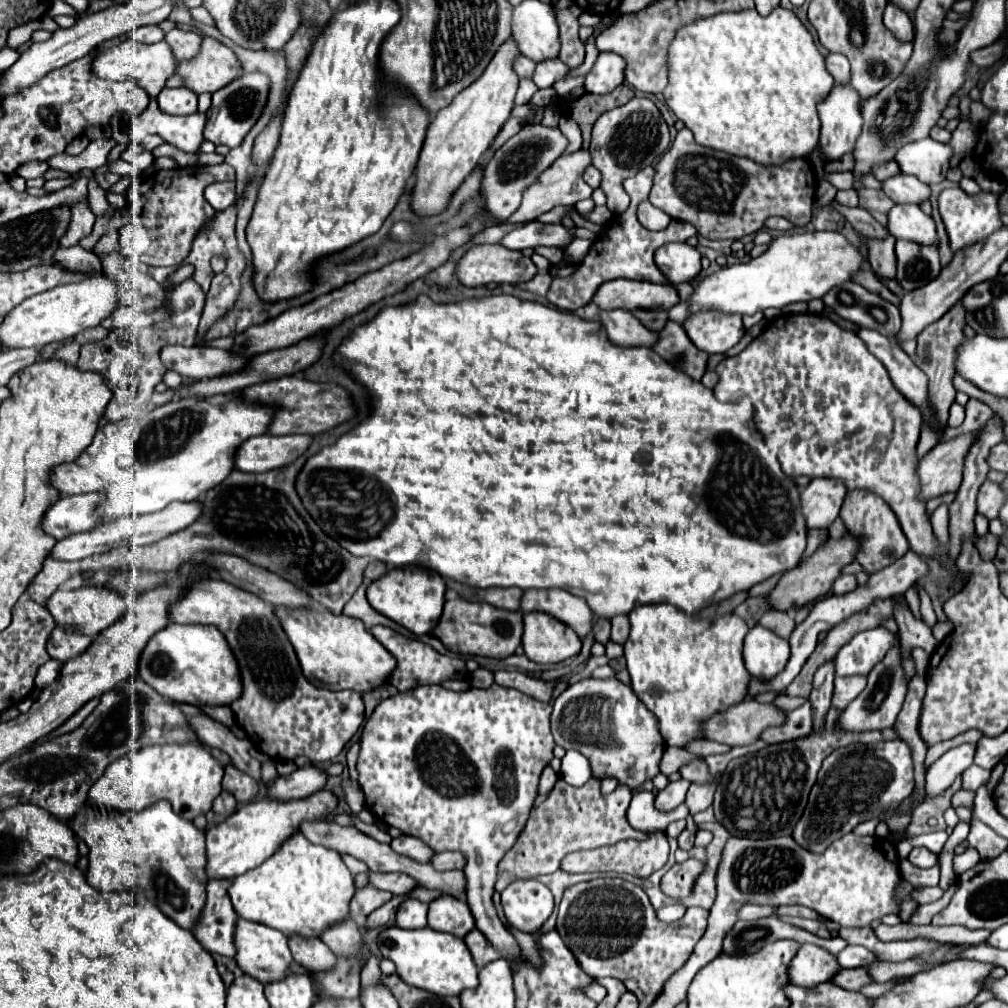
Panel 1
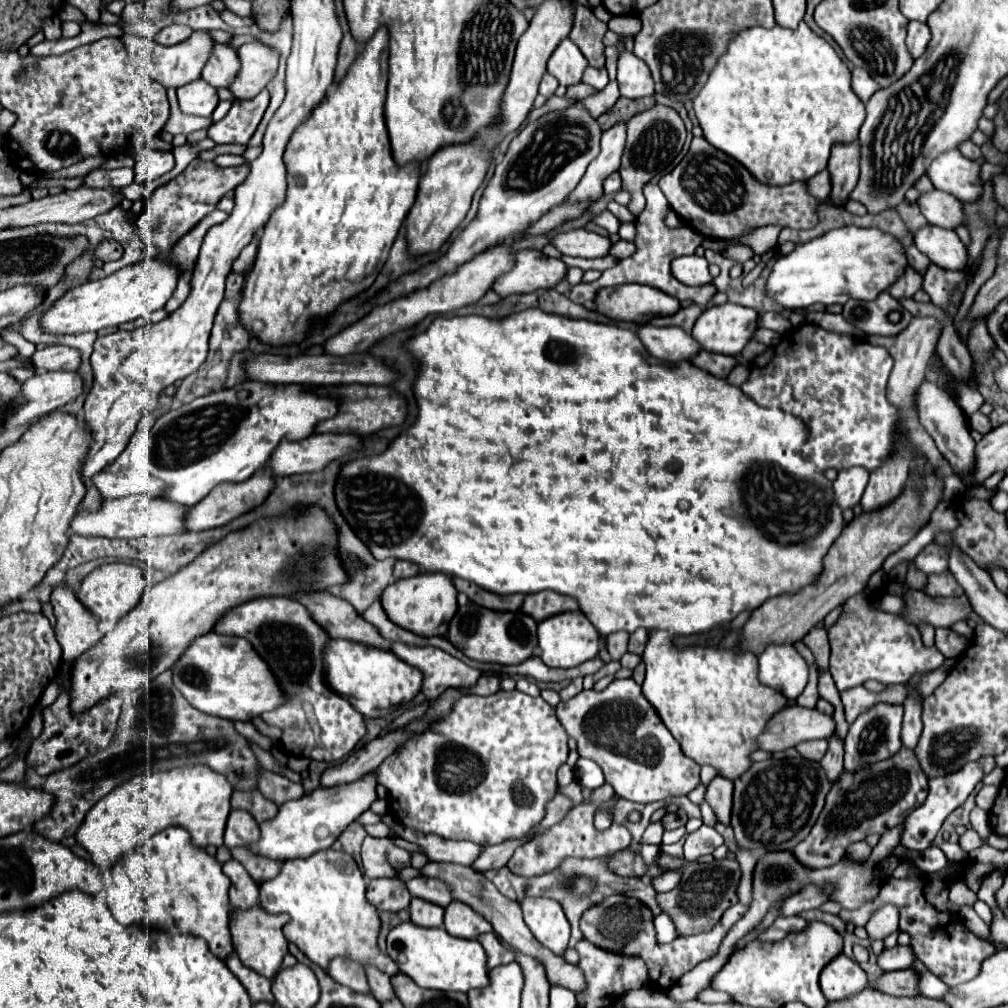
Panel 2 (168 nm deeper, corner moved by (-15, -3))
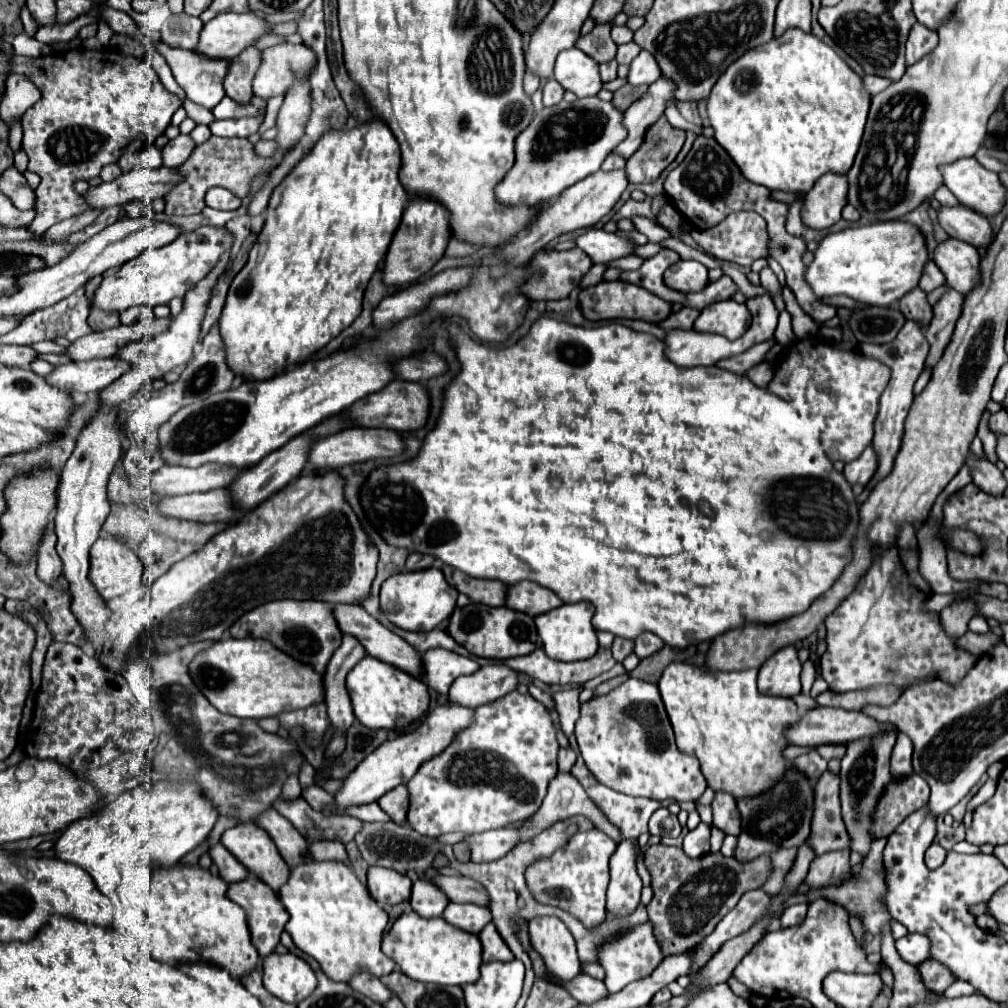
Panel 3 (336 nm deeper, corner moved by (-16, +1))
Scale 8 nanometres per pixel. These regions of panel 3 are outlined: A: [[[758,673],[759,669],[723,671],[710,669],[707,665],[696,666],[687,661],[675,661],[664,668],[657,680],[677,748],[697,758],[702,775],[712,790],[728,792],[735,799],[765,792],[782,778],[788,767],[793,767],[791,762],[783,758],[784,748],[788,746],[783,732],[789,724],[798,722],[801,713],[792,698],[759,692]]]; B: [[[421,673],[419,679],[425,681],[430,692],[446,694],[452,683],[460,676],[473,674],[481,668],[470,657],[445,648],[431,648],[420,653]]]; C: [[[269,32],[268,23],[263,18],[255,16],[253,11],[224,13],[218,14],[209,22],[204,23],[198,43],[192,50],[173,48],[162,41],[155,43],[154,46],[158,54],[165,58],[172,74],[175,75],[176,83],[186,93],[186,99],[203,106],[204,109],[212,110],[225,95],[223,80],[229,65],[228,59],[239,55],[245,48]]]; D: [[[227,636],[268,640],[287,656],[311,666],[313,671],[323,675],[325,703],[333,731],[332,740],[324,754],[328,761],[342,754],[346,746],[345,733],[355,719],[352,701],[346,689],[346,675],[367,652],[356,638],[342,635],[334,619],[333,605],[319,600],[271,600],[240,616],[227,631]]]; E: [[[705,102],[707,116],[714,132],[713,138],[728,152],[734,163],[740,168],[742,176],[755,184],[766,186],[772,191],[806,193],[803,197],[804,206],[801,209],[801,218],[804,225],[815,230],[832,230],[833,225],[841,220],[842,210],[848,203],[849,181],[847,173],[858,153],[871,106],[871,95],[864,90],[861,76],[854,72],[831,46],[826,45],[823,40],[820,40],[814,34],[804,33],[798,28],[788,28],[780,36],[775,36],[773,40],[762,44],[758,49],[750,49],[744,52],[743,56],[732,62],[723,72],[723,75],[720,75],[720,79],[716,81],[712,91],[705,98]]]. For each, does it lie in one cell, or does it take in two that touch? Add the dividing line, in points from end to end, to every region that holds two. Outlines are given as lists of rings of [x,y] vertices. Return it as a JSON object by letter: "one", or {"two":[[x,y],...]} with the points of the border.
{"A":"one","B":"one","C":{"two":[[191,50],[205,57],[227,60]]},"D":{"two":[[343,635],[338,647],[327,661],[325,672],[322,674]]},"E":{"two":[[846,174],[837,172],[824,173],[807,193]]}}

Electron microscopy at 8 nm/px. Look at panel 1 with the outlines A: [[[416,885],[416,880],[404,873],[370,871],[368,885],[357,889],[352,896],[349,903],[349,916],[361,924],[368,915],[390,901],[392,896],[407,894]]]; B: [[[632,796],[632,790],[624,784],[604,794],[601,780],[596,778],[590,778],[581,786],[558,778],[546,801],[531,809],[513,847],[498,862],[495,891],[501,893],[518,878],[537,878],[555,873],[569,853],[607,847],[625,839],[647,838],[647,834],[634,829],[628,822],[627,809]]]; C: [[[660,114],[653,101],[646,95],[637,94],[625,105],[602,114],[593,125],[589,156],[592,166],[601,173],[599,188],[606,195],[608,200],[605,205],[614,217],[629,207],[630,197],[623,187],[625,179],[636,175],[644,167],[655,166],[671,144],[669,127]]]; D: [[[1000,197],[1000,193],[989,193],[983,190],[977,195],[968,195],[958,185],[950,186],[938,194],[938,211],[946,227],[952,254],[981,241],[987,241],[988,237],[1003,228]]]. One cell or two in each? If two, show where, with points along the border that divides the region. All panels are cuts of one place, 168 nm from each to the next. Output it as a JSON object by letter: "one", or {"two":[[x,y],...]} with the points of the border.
{"A":{"two":[[368,884],[375,888],[389,891],[393,895]]},"B":"one","C":"one","D":"one"}

